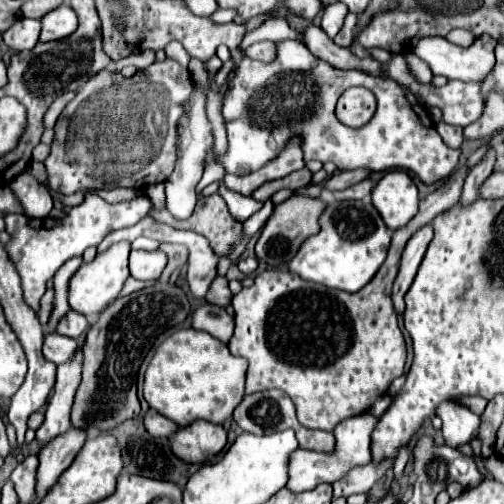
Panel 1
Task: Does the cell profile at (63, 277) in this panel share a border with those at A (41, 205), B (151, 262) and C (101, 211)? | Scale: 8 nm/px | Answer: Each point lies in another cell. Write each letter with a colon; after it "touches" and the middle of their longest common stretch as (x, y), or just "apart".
A: apart
B: apart
C: touches (64, 262)

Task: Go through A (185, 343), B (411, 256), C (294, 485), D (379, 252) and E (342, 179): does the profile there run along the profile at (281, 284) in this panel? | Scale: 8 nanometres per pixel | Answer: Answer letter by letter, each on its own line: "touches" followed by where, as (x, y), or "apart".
A: touches (245, 361)
B: touches (398, 267)
C: touches (349, 418)
D: touches (340, 289)
E: apart

